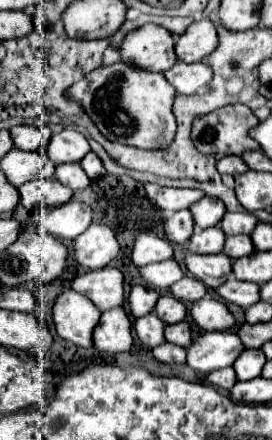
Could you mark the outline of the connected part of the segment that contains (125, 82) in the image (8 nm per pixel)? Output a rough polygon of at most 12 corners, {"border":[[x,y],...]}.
{"border":[[132,63],[68,89],[100,133],[140,149],[176,137],[176,89]]}

